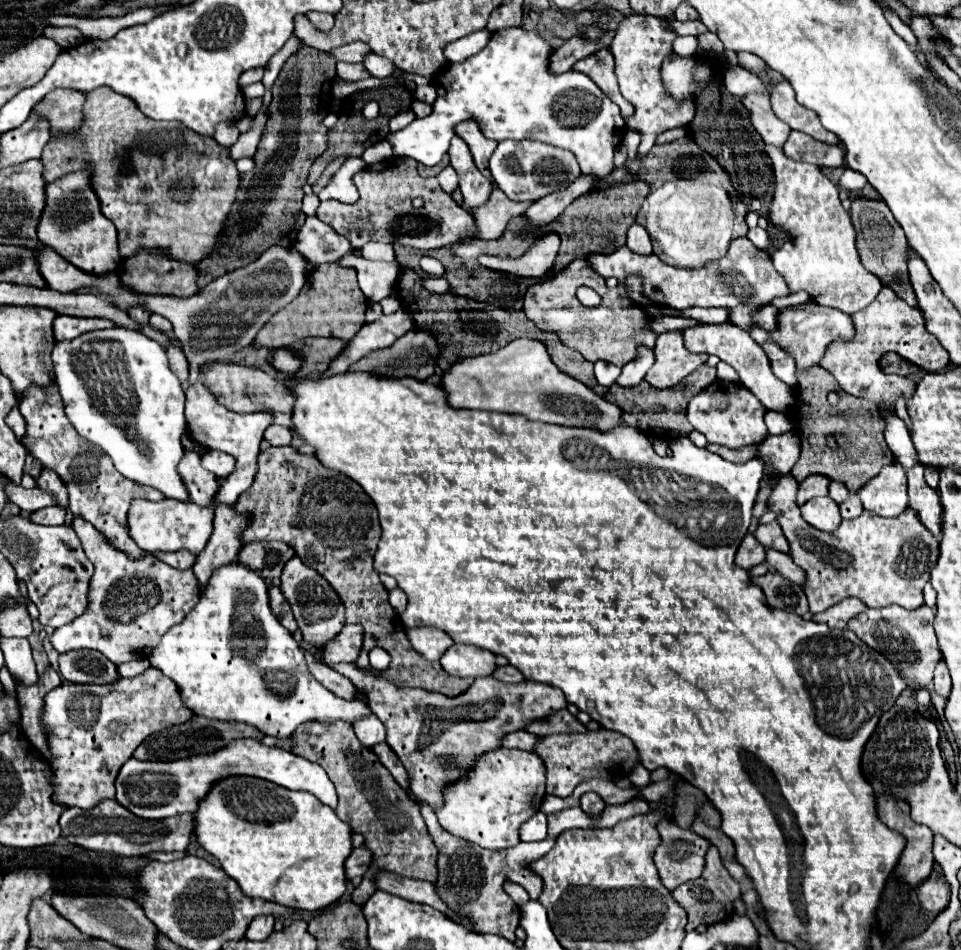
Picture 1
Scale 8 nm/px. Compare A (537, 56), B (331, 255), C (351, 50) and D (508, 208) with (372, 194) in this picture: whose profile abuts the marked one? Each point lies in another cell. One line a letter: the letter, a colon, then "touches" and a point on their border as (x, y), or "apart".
A: touches (406, 157)
B: touches (336, 231)
C: apart
D: touches (474, 222)

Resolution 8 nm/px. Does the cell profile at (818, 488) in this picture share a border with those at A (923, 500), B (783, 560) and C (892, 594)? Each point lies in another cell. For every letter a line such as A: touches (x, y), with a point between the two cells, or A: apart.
A: apart
B: apart
C: touches (796, 495)

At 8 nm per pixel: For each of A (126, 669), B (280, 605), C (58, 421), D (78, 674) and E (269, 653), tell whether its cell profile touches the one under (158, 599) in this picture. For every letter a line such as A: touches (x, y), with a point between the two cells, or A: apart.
A: touches (132, 659)
B: apart
C: touches (126, 552)
D: touches (91, 649)
E: touches (176, 623)

